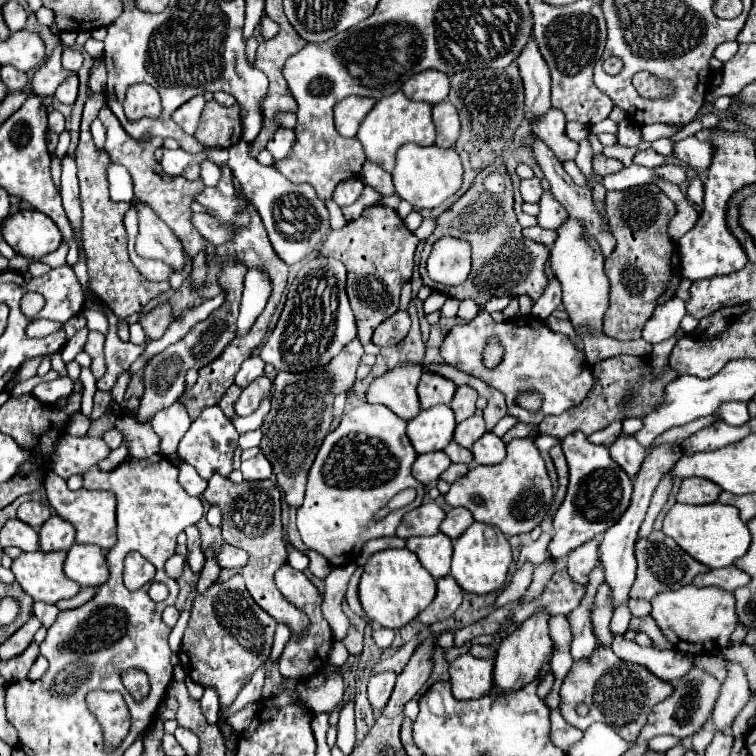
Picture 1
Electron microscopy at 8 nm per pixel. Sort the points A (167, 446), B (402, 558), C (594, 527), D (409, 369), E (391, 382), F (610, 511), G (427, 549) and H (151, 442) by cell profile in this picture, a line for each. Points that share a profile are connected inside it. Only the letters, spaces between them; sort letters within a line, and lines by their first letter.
A
B
C F
D E
G
H

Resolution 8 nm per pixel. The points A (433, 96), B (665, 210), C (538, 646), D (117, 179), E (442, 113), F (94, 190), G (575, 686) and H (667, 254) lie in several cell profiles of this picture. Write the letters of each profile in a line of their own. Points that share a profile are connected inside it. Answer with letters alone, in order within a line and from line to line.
A
B H
C
D
E
F
G

